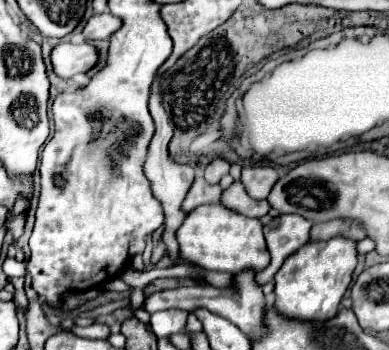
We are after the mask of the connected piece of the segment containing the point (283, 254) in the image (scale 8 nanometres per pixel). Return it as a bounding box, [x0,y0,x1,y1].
[256,215,312,285]

